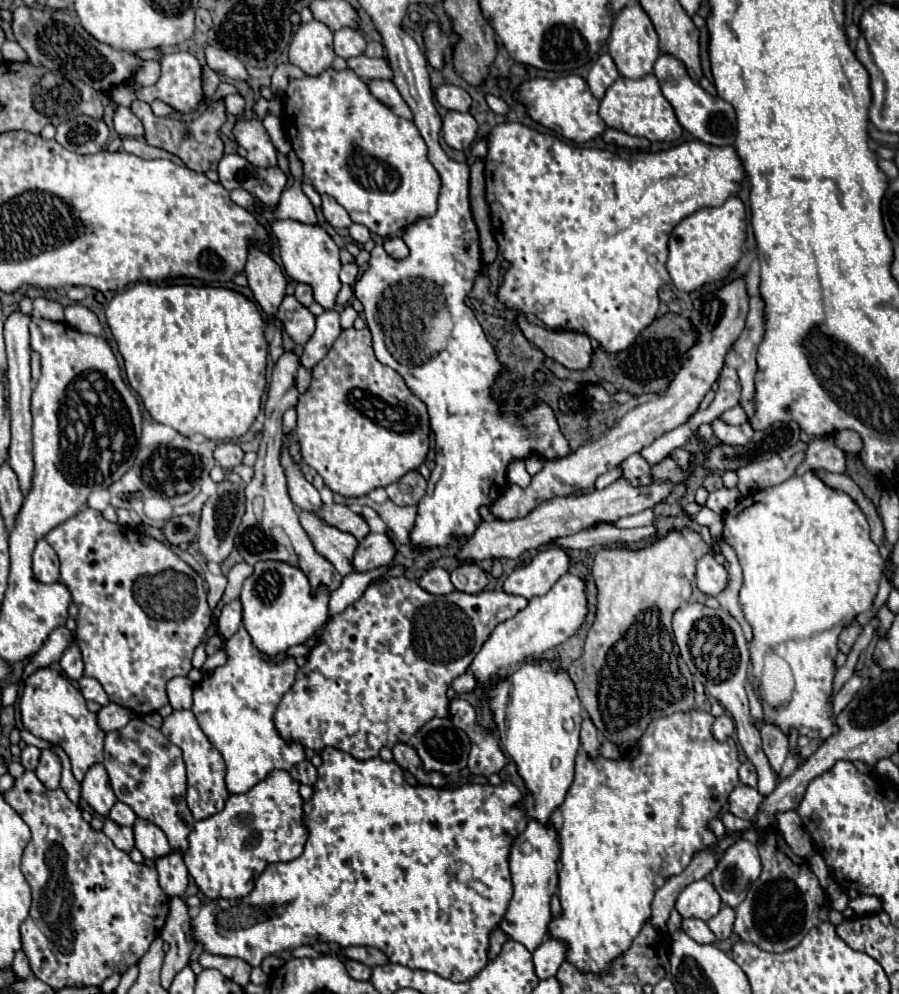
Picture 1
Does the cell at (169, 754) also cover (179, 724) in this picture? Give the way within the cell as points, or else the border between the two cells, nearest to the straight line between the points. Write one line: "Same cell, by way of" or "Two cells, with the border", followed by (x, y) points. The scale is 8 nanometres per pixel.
Two cells, with the border (160, 728), (169, 737), (170, 742), (177, 745), (182, 751), (187, 776), (186, 802), (196, 820)

